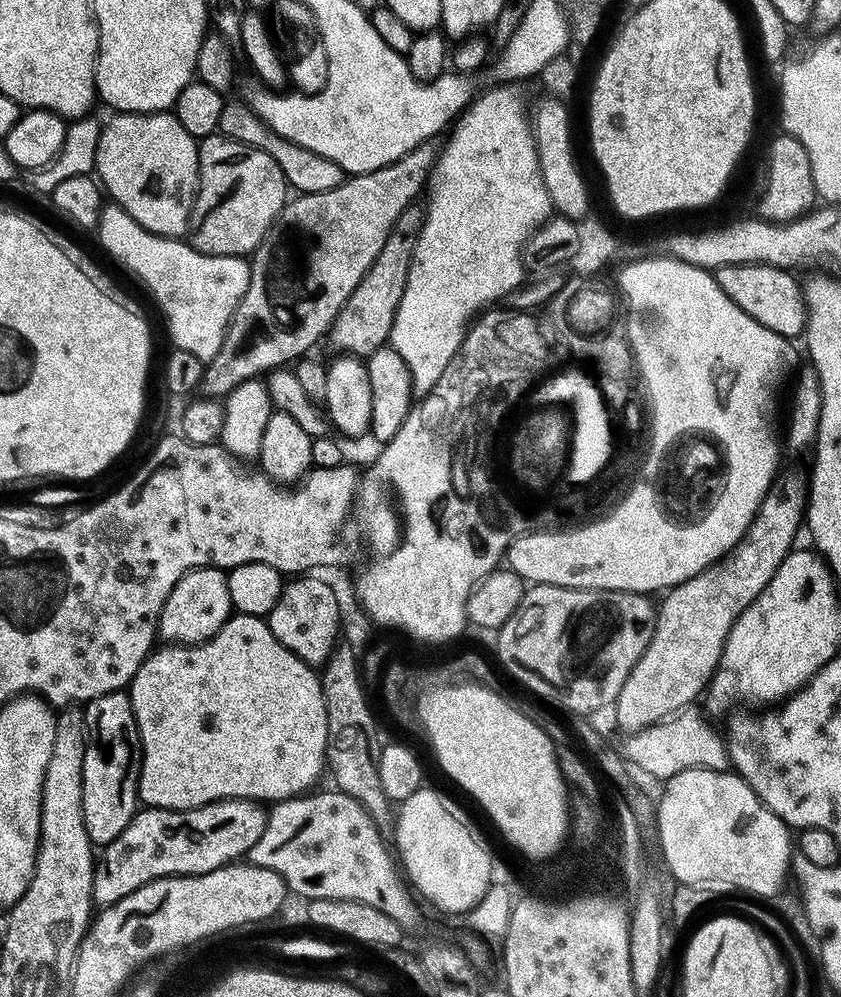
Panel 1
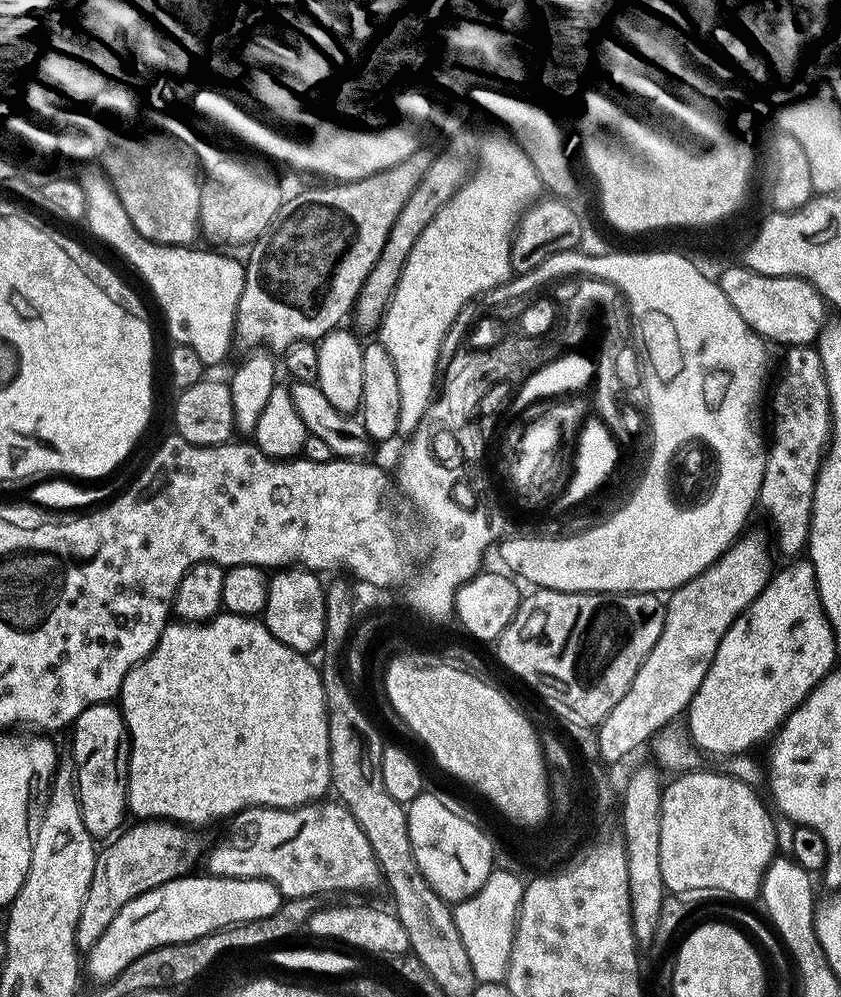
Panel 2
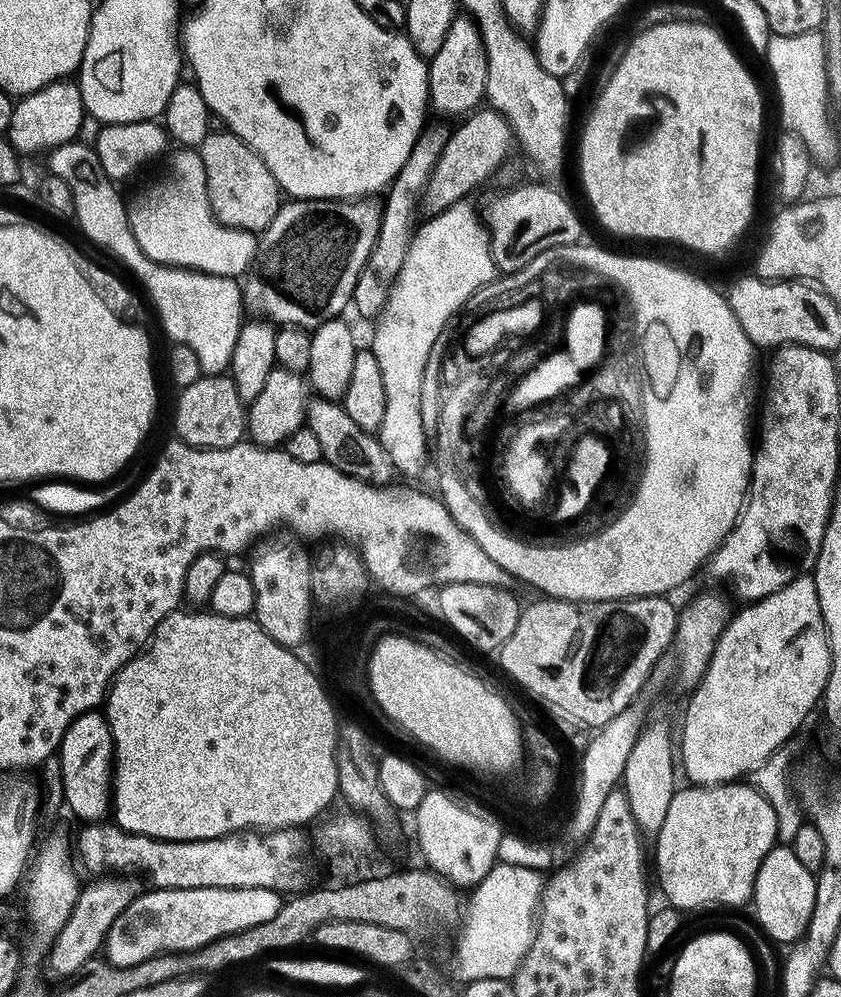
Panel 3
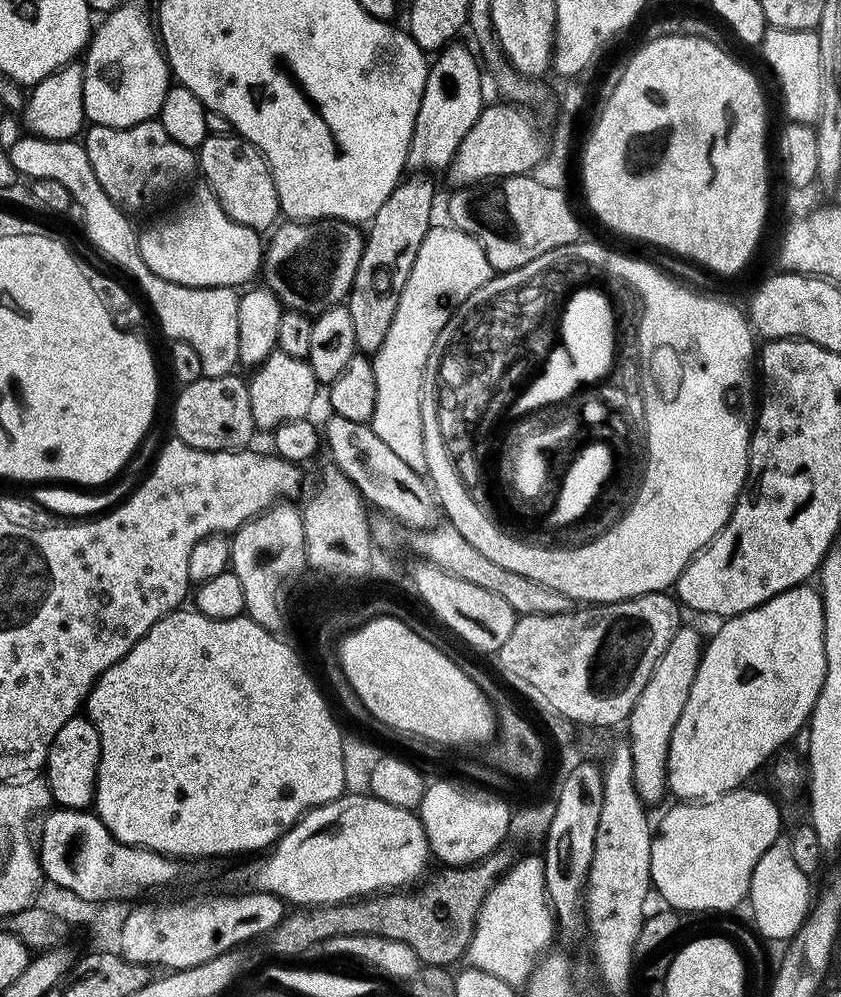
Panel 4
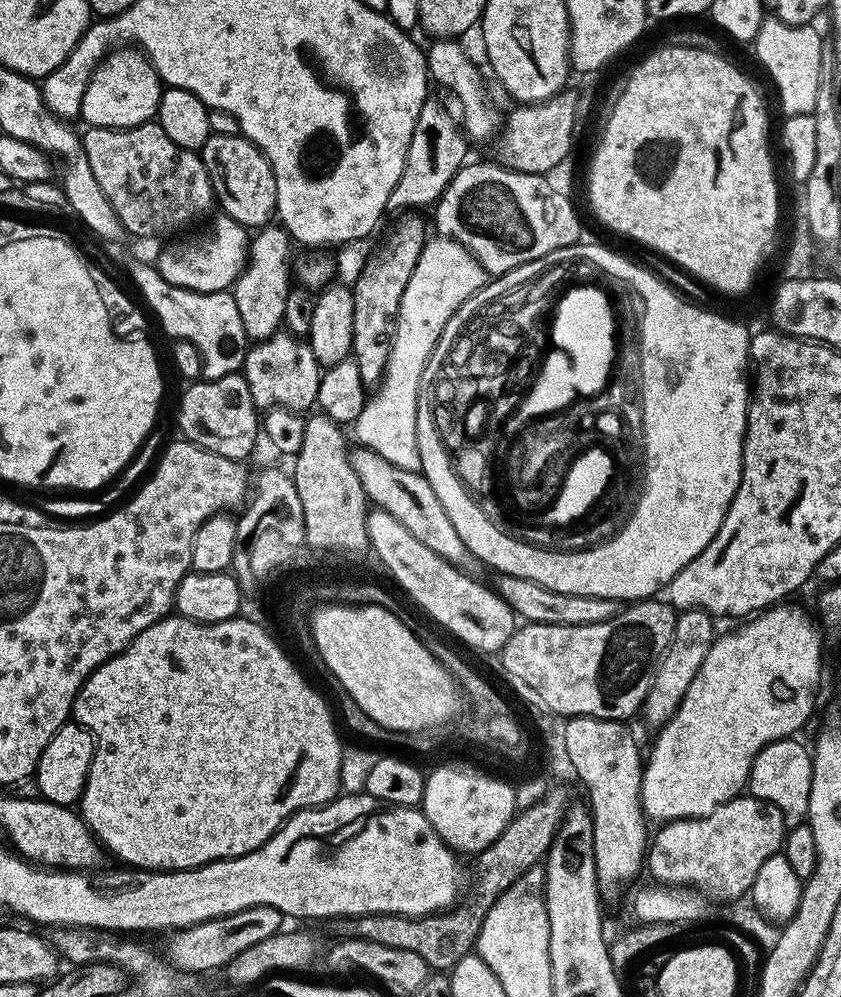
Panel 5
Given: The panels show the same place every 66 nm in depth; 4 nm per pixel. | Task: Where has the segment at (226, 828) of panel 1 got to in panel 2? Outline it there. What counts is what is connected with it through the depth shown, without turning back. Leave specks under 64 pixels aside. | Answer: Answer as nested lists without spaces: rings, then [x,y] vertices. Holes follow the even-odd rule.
[[[168,820],[137,821],[136,825],[121,831],[105,849],[102,848],[96,855],[94,874],[90,888],[82,906],[82,914],[75,930],[76,947],[79,951],[87,952],[94,942],[105,933],[114,920],[115,914],[128,901],[132,901],[138,894],[153,889],[154,886],[164,885],[168,881],[176,880],[177,877],[187,875],[193,868],[192,861],[203,855],[204,842],[195,829],[187,825],[175,824]]]

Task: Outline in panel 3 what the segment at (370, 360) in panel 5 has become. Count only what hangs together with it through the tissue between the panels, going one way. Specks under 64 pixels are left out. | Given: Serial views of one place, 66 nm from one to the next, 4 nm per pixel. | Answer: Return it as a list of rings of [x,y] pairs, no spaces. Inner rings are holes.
[[[442,118],[432,119],[429,119],[421,128],[419,137],[415,140],[414,150],[410,152],[402,170],[399,171],[387,189],[386,197],[388,196],[388,198],[383,203],[377,240],[369,260],[359,275],[352,299],[354,309],[356,308],[357,312],[364,318],[375,319],[383,311],[388,292],[402,268],[406,250],[409,249],[409,244],[415,235],[420,197],[426,184],[428,184],[444,146],[450,138],[451,125],[448,126],[449,123]]]

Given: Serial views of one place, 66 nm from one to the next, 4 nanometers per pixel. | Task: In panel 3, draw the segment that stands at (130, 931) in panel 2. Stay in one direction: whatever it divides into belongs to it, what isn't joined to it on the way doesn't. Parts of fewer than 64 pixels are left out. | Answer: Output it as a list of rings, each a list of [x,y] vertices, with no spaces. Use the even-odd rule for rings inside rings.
[[[152,888],[138,897],[110,926],[106,941],[106,959],[110,964],[130,966],[162,952],[194,952],[212,941],[270,922],[282,905],[281,893],[265,888]]]

